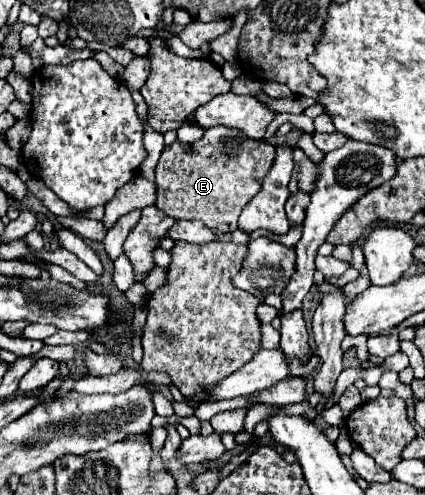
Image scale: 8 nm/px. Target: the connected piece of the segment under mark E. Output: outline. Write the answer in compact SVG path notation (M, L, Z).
M214 125L196 143L174 141L166 145L156 167L156 207L174 219L196 219L208 229L232 233L240 211L258 193L264 175L274 161L274 145L250 141L238 129Z

